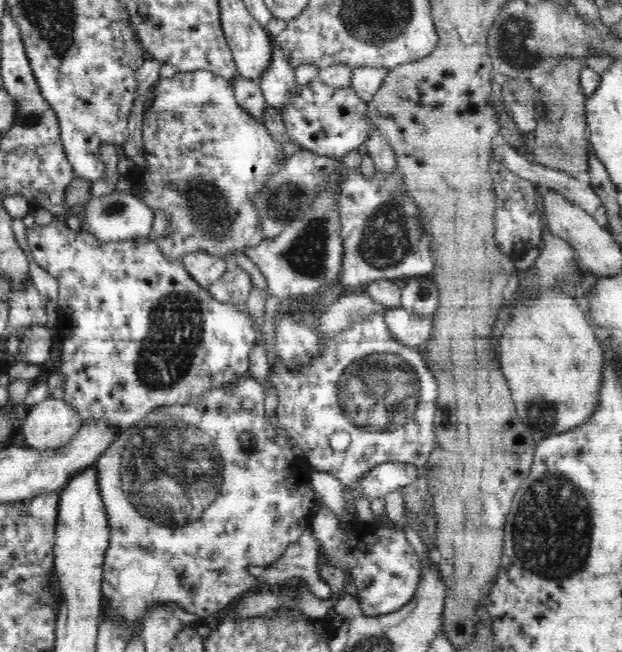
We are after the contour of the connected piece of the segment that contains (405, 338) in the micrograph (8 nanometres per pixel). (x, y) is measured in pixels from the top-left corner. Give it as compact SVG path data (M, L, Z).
M401 306L388 309L384 314L386 326L394 340L410 348L424 347L433 329L433 314L417 316Z

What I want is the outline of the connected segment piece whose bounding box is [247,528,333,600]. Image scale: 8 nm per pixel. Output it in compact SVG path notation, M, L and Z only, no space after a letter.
M308 528L298 542L290 544L284 554L268 568L249 566L248 572L258 579L259 588L276 592L288 578L302 578L308 584L309 591L318 599L327 600L332 596L331 587L319 575L320 544L315 540L311 528Z

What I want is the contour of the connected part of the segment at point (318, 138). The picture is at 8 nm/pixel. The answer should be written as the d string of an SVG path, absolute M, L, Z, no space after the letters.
M318 77L310 80L306 86L297 82L296 85L298 88L292 92L290 104L286 104L285 110L280 113L288 140L296 141L296 144L310 152L332 158L339 158L352 150L363 151L368 134L373 130L373 123L368 115L367 103L351 86L332 88L322 84Z

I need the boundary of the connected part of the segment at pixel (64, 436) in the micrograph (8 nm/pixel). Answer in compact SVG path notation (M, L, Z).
M50 396L28 410L18 429L28 448L56 450L72 440L81 424L78 411L64 402L64 398Z

